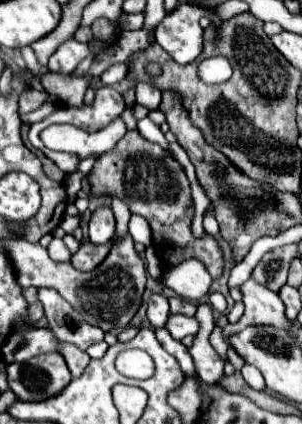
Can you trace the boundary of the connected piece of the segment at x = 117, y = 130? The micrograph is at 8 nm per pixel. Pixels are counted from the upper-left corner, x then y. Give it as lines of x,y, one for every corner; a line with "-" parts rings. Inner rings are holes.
118,117
114,119
114,123
110,123
108,127
96,133
86,133
84,129
78,129
74,125
50,125
42,131
40,137
48,149
66,151
76,155
78,159
86,159
92,155
100,157
112,151
116,143
124,137
124,133
126,133
126,125

